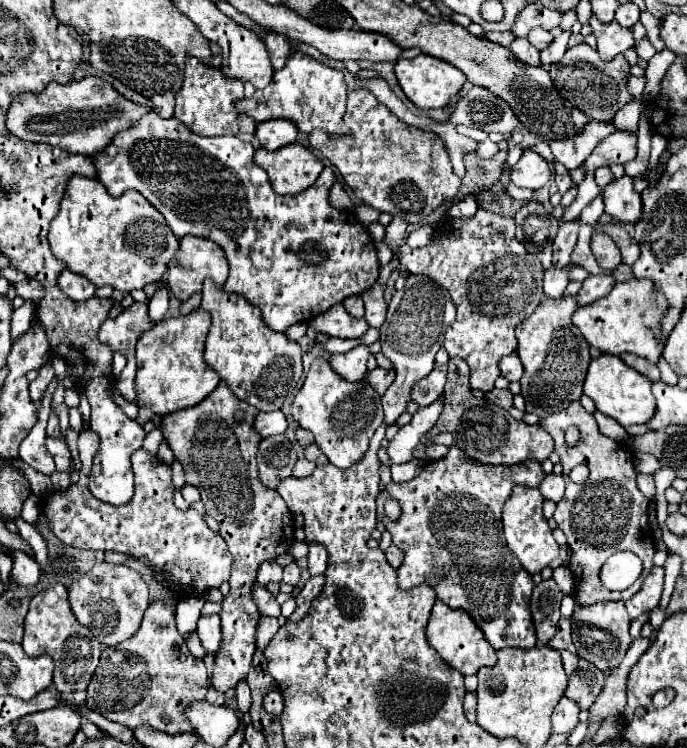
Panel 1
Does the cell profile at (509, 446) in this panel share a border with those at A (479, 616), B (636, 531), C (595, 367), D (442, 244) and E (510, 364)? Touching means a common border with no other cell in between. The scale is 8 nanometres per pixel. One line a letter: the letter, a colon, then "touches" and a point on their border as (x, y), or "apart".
A: touches (469, 456)
B: touches (549, 434)
C: apart
D: touches (468, 367)
E: apart

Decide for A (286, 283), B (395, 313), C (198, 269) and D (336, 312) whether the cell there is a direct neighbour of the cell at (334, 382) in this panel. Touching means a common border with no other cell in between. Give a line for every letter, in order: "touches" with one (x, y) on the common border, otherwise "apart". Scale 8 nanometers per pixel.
A: apart
B: touches (382, 409)
C: apart
D: apart

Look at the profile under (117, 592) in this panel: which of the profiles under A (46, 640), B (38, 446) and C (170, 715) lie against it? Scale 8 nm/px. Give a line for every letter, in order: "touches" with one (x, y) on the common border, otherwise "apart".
A: touches (78, 621)
B: apart
C: touches (134, 634)

